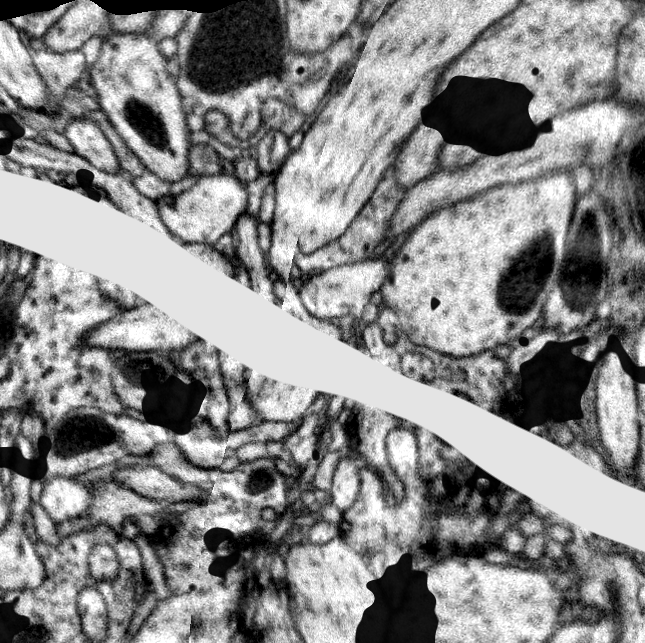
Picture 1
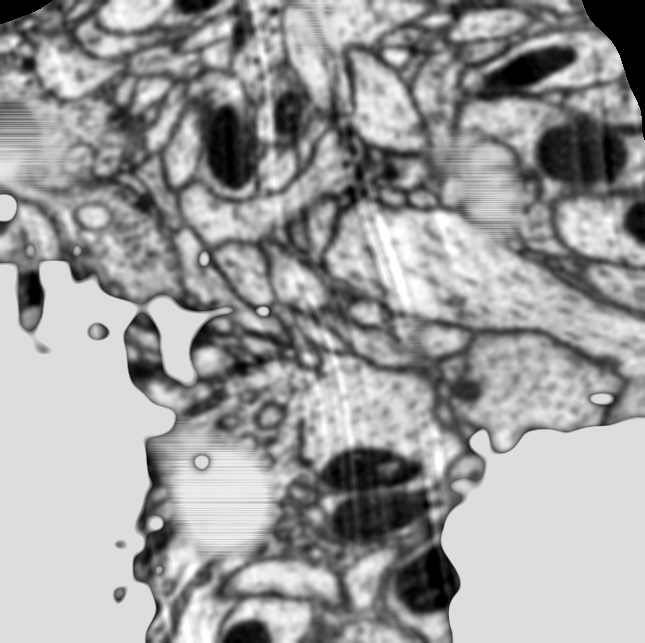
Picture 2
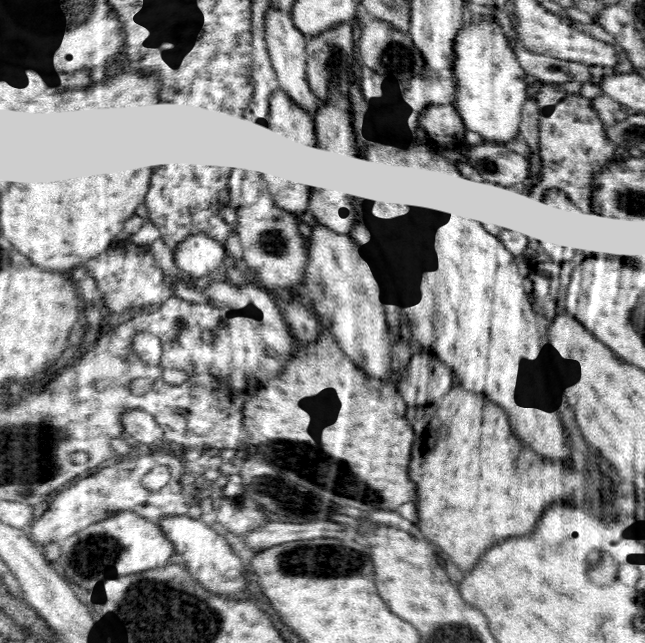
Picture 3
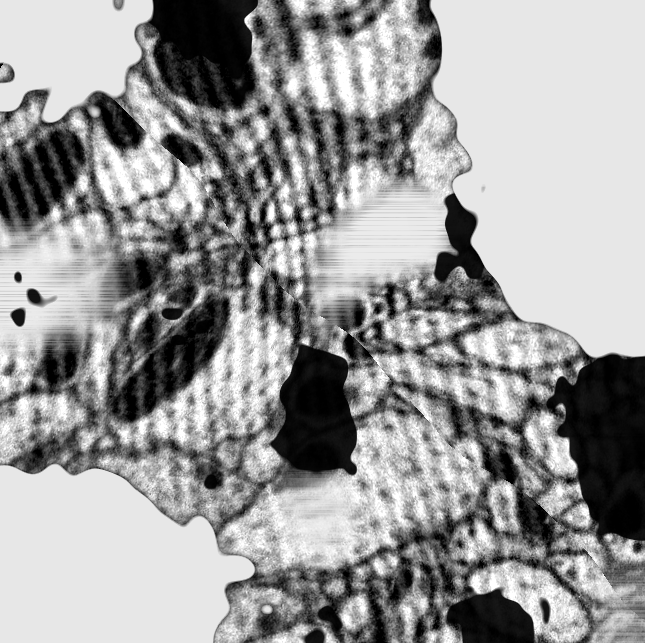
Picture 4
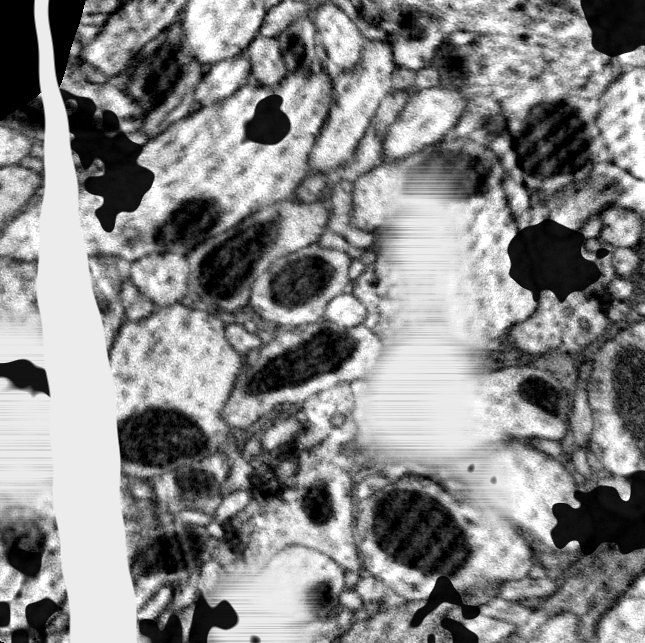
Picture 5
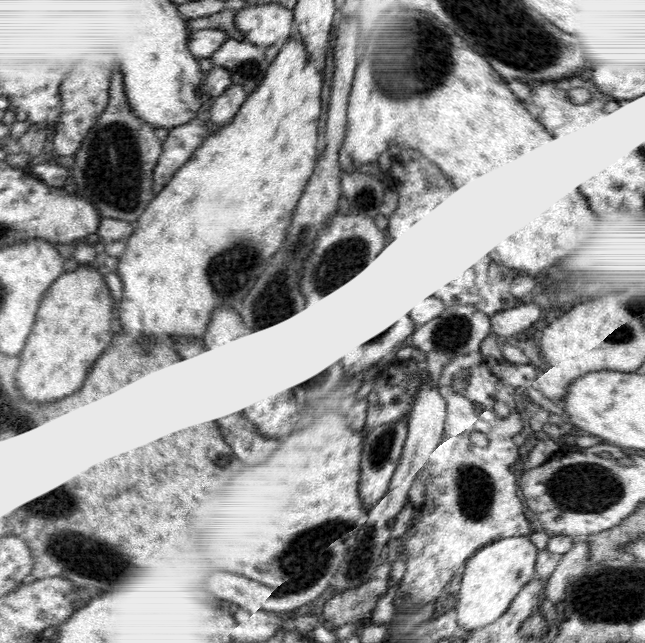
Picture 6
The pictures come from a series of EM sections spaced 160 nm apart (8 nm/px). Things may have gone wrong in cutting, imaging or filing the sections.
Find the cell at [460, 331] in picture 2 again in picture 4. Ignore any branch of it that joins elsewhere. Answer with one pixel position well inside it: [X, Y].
[263, 455]

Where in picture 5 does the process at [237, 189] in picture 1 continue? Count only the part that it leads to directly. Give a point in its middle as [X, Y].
[226, 9]

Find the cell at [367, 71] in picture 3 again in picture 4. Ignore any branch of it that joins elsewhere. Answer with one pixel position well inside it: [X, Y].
[501, 504]

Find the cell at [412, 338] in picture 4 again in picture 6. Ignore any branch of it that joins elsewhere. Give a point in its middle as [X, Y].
[427, 83]

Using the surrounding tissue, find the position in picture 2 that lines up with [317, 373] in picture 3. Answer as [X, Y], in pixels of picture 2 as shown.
[336, 383]

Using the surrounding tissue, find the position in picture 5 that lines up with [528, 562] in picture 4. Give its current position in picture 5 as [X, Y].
[250, 34]

